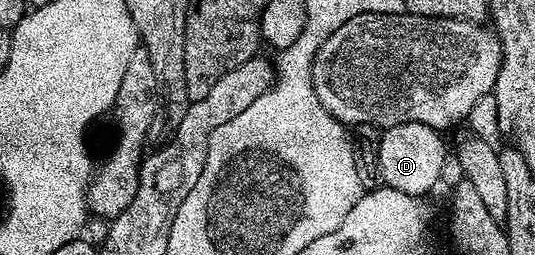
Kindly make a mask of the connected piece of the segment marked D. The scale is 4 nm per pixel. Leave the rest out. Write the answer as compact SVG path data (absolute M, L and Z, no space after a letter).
M404 123L384 128L379 141L379 169L382 184L408 195L425 197L425 194L440 181L441 170L445 167L445 143L441 140L441 135L442 132L438 128L422 123Z

